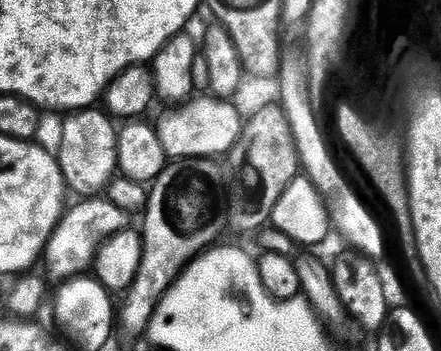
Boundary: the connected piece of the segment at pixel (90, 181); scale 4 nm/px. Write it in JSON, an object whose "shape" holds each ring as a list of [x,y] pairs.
{"shape":[[[75,110],[63,124],[63,133],[59,136],[59,152],[57,159],[59,169],[63,172],[63,183],[79,195],[79,198],[95,198],[98,193],[117,176],[119,159],[117,158],[117,142],[119,134],[112,117],[106,111]]]}

